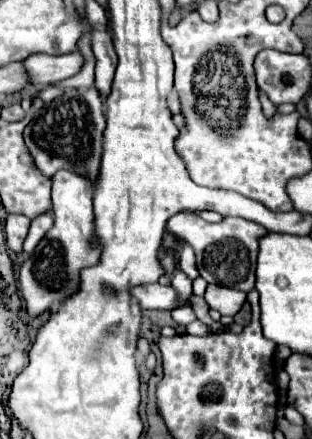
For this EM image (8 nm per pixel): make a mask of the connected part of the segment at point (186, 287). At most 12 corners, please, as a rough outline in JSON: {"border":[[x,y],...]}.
{"border":[[181,270],[173,274],[171,286],[181,298],[193,294],[193,280]]}

